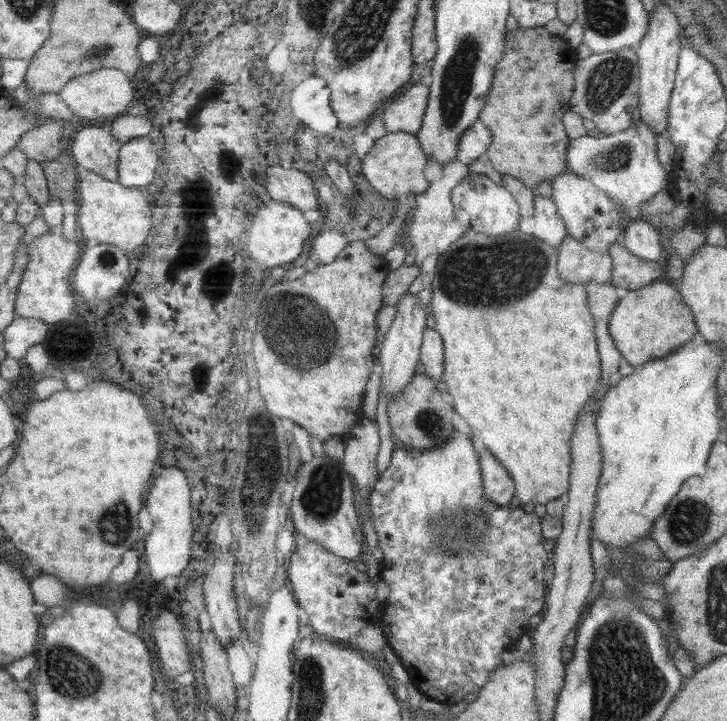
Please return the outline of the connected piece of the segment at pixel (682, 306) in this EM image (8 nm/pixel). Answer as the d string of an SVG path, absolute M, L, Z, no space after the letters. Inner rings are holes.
M668 278L654 280L642 288L630 290L624 298L619 299L609 320L609 333L614 339L616 348L633 367L674 352L678 347L681 347L681 344L692 341L692 336L697 332L699 330L692 311Z

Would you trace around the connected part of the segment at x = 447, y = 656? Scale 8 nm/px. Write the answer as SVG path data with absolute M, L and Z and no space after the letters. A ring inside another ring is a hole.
M457 430L450 435L450 440L447 440L446 444L438 445L438 448L430 448L428 452L416 452L416 450L397 444L392 452L390 466L378 477L371 491L369 497L370 510L372 510L371 519L378 535L378 548L384 554L384 558L380 560L379 578L390 585L390 594L385 600L385 613L380 618L383 624L381 627L387 638L386 643L398 656L424 698L430 698L436 702L448 702L448 700L460 702L466 694L470 694L470 690L464 690L464 680L466 680L466 688L472 688L472 690L482 688L489 679L489 672L502 664L500 657L502 651L515 648L516 642L531 629L530 617L542 613L546 607L547 588L544 583L544 562L548 560L550 554L544 549L545 538L542 537L541 519L535 513L525 512L523 506L508 505L500 508L494 502L488 502L482 484L478 456L476 456L470 440L464 436L464 433Z

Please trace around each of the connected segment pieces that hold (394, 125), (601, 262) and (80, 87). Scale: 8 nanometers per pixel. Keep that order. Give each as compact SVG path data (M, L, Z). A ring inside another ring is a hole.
M427 81L413 84L400 98L396 98L386 110L383 121L388 133L407 132L415 135L420 130L428 103Z
M566 235L557 250L557 271L563 281L604 284L611 280L612 261L608 252L586 250L578 239Z
M99 68L98 70L76 76L69 80L59 92L62 100L70 107L78 123L91 123L98 118L108 118L122 114L132 100L132 84L128 76L114 68Z

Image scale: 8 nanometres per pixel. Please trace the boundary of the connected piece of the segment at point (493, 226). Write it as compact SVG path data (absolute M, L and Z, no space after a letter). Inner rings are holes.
M469 172L452 189L451 203L455 218L464 227L464 230L487 234L488 236L500 236L514 232L519 228L518 220L522 217L519 213L519 204L514 197L501 184L497 185L486 175Z

